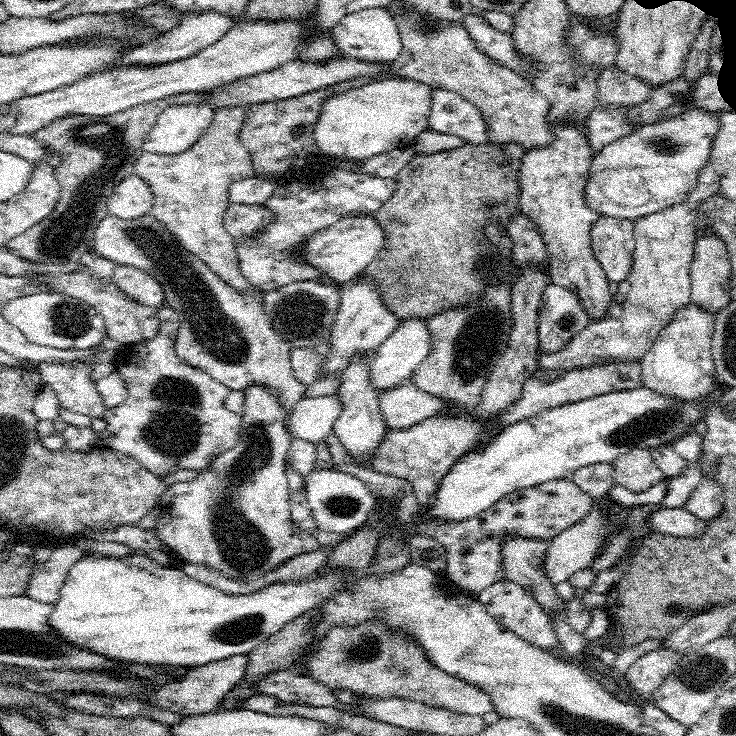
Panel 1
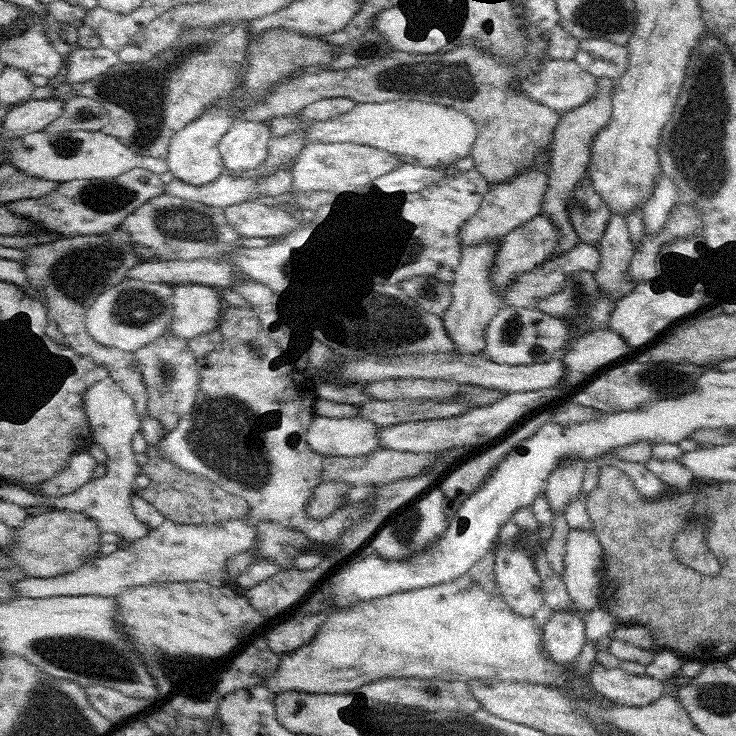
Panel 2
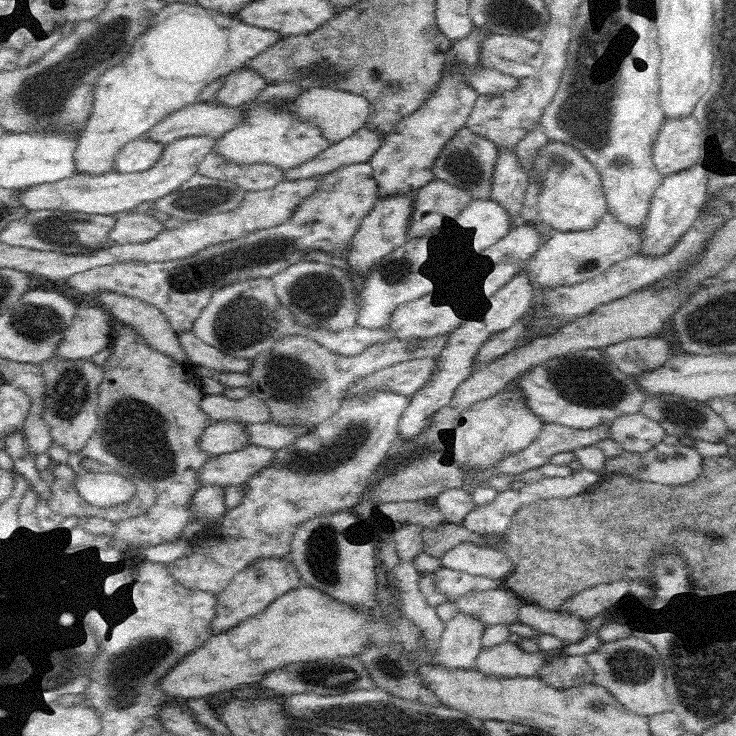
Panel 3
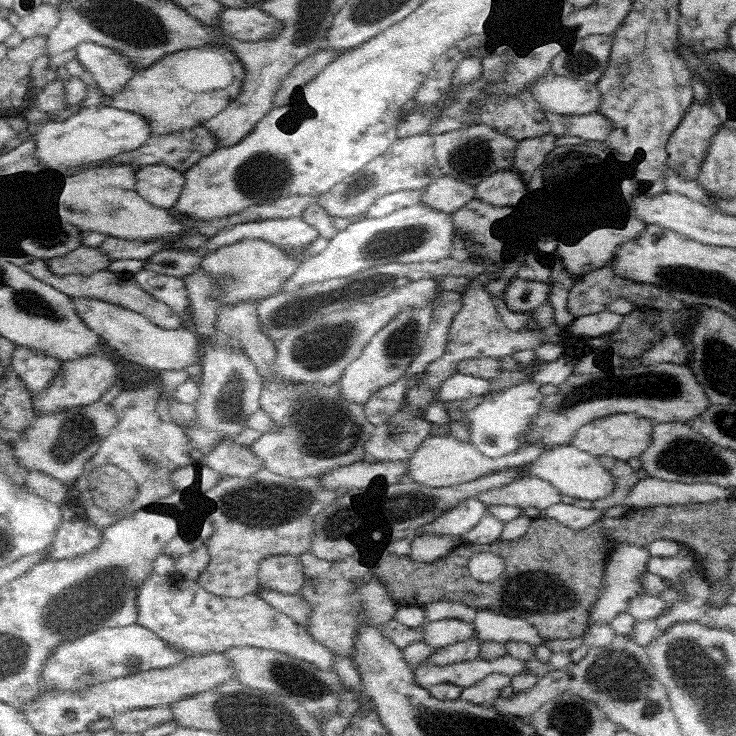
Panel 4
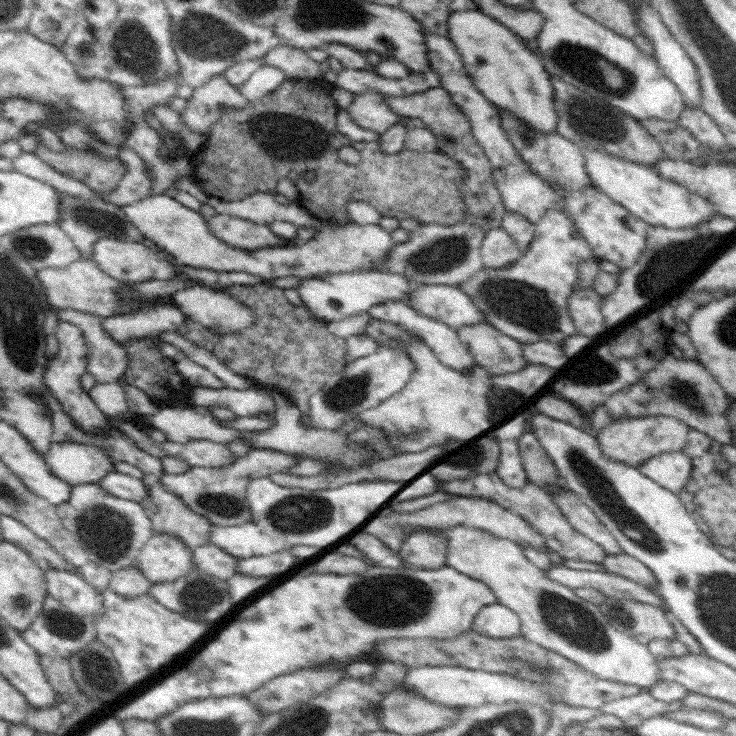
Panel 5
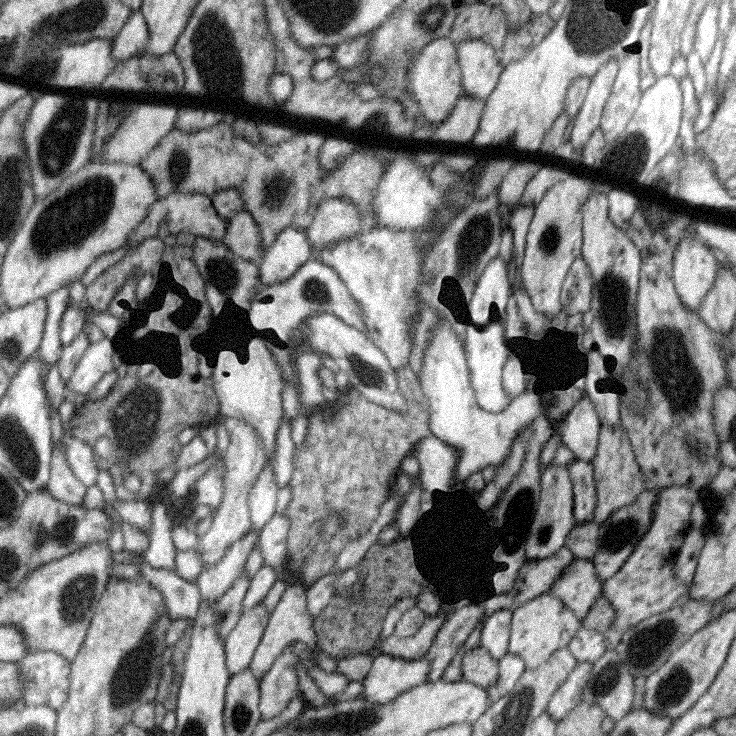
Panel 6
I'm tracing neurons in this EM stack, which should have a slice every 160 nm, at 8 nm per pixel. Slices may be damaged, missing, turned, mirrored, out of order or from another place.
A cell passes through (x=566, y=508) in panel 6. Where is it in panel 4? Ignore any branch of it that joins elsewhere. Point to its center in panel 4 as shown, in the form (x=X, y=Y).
(x=416, y=234)

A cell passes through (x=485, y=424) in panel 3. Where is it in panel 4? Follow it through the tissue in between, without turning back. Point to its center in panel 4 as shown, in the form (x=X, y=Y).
(x=664, y=393)

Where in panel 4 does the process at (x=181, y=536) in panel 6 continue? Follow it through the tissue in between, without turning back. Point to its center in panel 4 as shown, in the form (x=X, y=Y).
(x=530, y=491)

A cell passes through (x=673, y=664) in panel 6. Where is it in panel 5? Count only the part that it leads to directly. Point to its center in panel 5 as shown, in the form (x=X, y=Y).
(x=333, y=618)

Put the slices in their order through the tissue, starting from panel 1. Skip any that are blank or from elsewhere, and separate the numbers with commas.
1, 2, 3, 4, 5, 6

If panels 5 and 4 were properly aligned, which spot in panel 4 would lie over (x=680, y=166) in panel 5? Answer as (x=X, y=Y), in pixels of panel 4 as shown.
(x=134, y=689)

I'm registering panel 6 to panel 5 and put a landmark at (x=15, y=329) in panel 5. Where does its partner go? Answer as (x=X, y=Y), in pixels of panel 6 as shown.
(x=322, y=732)

